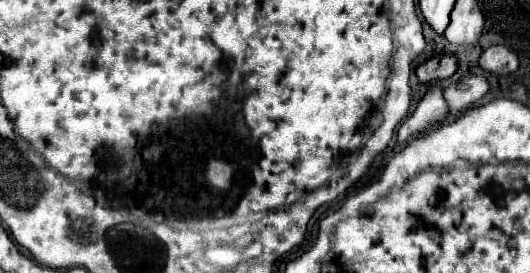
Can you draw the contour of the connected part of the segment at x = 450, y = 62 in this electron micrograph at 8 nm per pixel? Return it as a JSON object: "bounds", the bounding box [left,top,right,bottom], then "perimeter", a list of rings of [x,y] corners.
{"bounds":[415,53,457,83],"perimeter":[[[443,53],[419,63],[415,73],[421,83],[431,83],[431,81],[441,81],[441,79],[451,77],[455,69],[457,69],[457,57],[451,53]]]}

